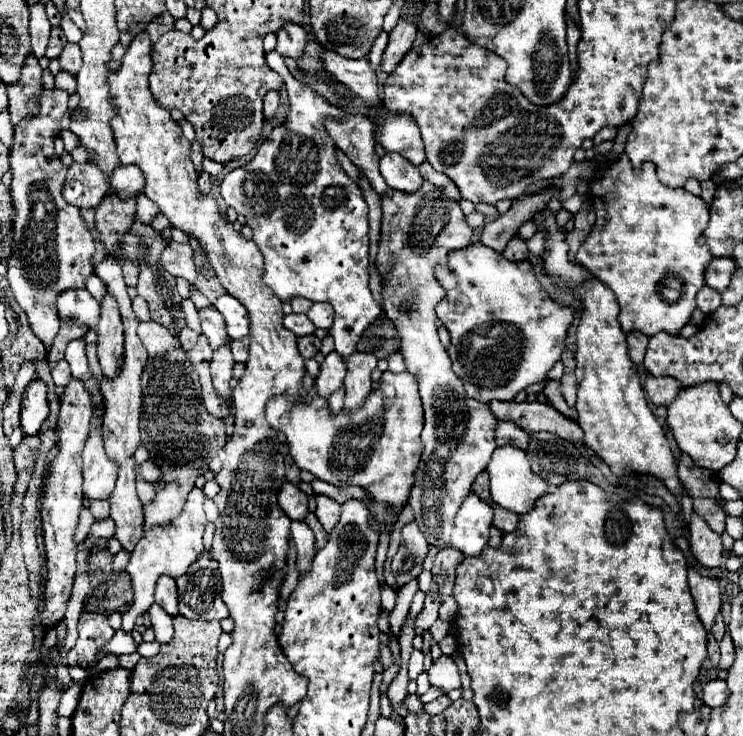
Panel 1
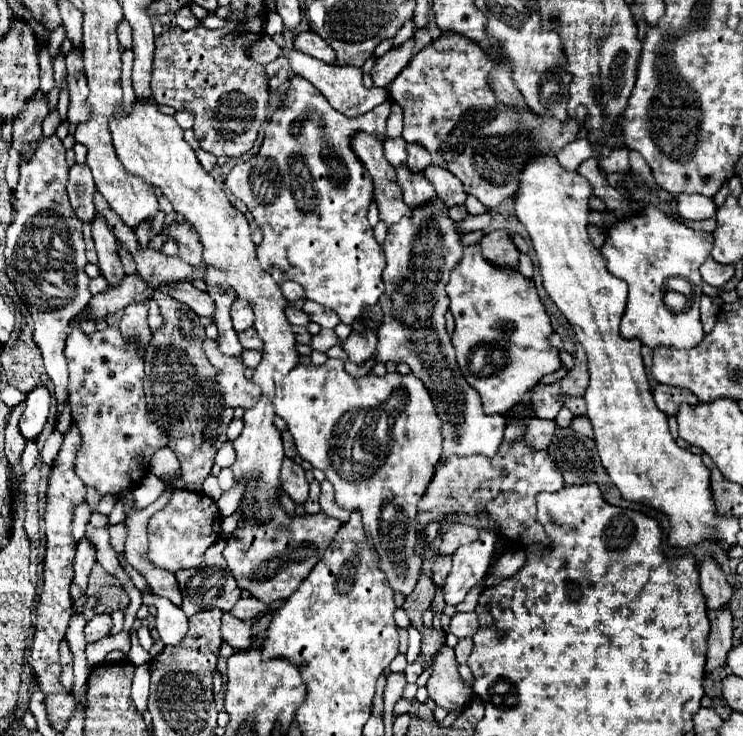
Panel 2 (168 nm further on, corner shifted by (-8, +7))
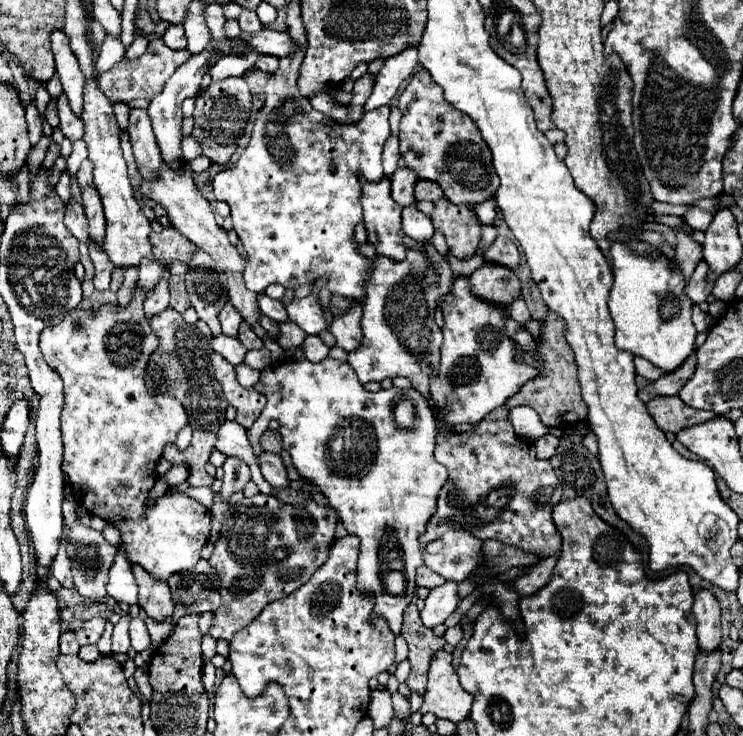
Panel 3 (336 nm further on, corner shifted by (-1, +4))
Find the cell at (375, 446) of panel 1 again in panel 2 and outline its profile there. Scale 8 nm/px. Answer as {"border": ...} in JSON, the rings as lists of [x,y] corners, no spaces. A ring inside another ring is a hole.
{"border":[[[327,359],[323,365],[315,367],[315,365],[297,365],[295,369],[291,369],[289,375],[283,375],[277,379],[275,383],[277,391],[275,391],[275,397],[273,397],[273,405],[275,405],[275,413],[279,417],[283,417],[287,421],[287,427],[295,439],[295,445],[297,445],[297,453],[301,455],[301,459],[309,461],[315,469],[321,469],[325,471],[327,479],[333,483],[335,491],[337,491],[337,503],[347,509],[347,511],[359,511],[363,515],[363,529],[365,529],[365,535],[373,541],[375,545],[375,551],[379,555],[379,569],[387,575],[387,581],[391,585],[393,591],[397,593],[403,593],[405,597],[413,593],[415,585],[417,585],[417,579],[421,575],[421,565],[423,565],[423,557],[415,553],[415,545],[417,545],[417,503],[419,499],[425,495],[427,491],[427,485],[429,481],[433,479],[435,475],[435,467],[441,459],[441,443],[443,443],[443,435],[441,435],[441,421],[435,413],[435,407],[433,407],[433,401],[431,401],[431,395],[429,391],[425,389],[425,385],[421,383],[421,379],[413,377],[413,373],[409,375],[399,375],[399,373],[387,373],[383,377],[377,377],[373,373],[369,375],[363,375],[363,377],[351,377],[345,369],[343,369],[343,361],[337,361],[337,359]],[[385,505],[393,505],[397,511],[403,513],[405,519],[381,519],[381,511]],[[397,541],[403,541],[403,545],[399,545]]]}

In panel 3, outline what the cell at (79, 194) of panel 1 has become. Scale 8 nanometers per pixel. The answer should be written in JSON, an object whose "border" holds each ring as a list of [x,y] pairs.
{"border":[[[70,200],[70,202],[66,204],[64,224],[66,224],[66,228],[68,228],[80,242],[88,242],[88,224],[86,224],[84,208],[82,208],[82,204],[78,204],[76,200]]]}

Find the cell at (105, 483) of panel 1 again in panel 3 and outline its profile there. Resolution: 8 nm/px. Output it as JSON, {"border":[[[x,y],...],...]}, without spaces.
{"border":[[[150,258],[150,260],[142,260],[138,268],[140,268],[140,278],[138,278],[140,292],[126,308],[108,304],[94,314],[76,308],[68,312],[60,324],[42,330],[40,350],[48,366],[52,366],[64,382],[62,470],[70,476],[76,502],[82,504],[90,514],[96,514],[120,528],[122,532],[120,544],[126,548],[130,562],[142,564],[142,568],[146,568],[146,572],[150,572],[156,580],[168,580],[176,572],[194,568],[196,562],[200,560],[200,550],[206,546],[210,538],[210,510],[182,492],[166,492],[156,500],[152,510],[145,509],[148,494],[156,481],[152,479],[155,476],[156,464],[162,456],[162,450],[166,444],[176,440],[178,432],[188,424],[188,416],[176,398],[168,394],[150,396],[144,386],[146,362],[154,352],[154,348],[158,346],[158,338],[154,336],[148,320],[144,318],[142,302],[146,288],[152,290],[158,284],[162,272],[166,272],[166,266]]]}

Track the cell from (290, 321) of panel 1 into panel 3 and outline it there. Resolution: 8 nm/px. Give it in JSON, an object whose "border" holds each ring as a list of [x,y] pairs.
{"border":[[[260,294],[258,296],[258,306],[260,306],[260,310],[262,310],[264,316],[268,316],[268,318],[272,318],[276,322],[286,322],[288,320],[286,308],[282,306],[280,300],[272,300],[266,294]]]}

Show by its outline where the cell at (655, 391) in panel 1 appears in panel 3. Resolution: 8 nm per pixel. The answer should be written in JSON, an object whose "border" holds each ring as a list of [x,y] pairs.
{"border":[[[656,396],[646,404],[646,408],[664,432],[674,432],[674,434],[680,432],[682,428],[706,422],[716,416],[712,412],[698,412],[696,408],[682,404],[678,396]]]}

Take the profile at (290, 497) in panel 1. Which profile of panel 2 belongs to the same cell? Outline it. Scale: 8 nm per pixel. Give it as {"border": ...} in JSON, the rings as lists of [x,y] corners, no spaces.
{"border":[[[287,459],[283,461],[283,467],[281,467],[281,475],[279,475],[279,481],[281,481],[281,489],[285,493],[291,495],[291,499],[301,505],[307,495],[309,495],[309,483],[305,479],[305,471],[301,469],[301,465],[297,465],[293,459]]]}

